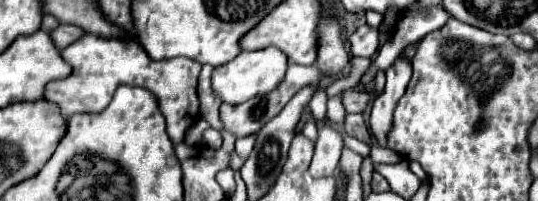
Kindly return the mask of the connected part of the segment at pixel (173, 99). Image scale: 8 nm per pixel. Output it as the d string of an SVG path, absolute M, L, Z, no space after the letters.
M86 34L82 42L74 42L74 46L68 46L62 50L62 56L72 64L74 72L64 80L54 80L50 86L46 86L46 100L60 106L62 114L66 118L74 114L98 114L102 112L116 88L120 84L128 86L142 86L154 92L160 100L160 110L166 116L168 124L168 136L174 144L184 142L186 130L198 120L198 74L202 64L186 60L186 58L174 58L174 60L150 60L146 50L138 44L134 36L130 38L102 38L96 34Z

